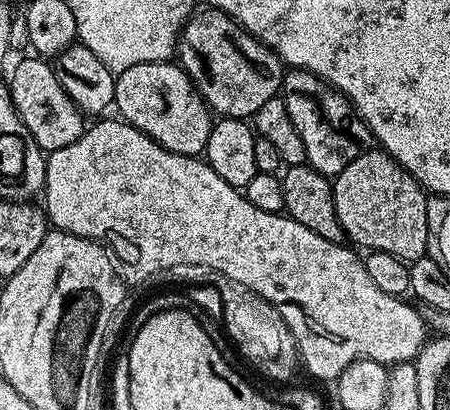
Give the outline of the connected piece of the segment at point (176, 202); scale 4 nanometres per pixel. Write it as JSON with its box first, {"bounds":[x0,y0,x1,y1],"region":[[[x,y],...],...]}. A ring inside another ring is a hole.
{"bounds":[44,119,428,382],"region":[[[104,119],[95,120],[98,122],[94,126],[91,124],[86,127],[74,143],[51,152],[46,158],[46,188],[44,190],[46,205],[44,204],[44,212],[53,228],[105,243],[120,266],[121,276],[127,282],[146,281],[153,273],[158,273],[161,269],[169,271],[176,264],[190,264],[201,265],[206,271],[215,269],[215,274],[243,284],[244,287],[250,288],[252,292],[266,300],[268,304],[277,306],[284,323],[291,329],[291,333],[295,337],[301,364],[312,376],[319,377],[322,381],[337,382],[344,367],[348,367],[348,363],[360,359],[372,359],[381,365],[393,367],[399,361],[413,361],[418,356],[428,340],[428,326],[425,316],[421,312],[417,313],[406,302],[406,299],[393,297],[380,291],[380,287],[376,287],[376,283],[372,283],[371,277],[368,276],[363,258],[357,257],[353,253],[353,251],[355,252],[353,248],[350,248],[351,250],[345,249],[345,244],[324,240],[320,235],[316,235],[316,231],[308,231],[308,227],[304,227],[304,223],[296,223],[296,219],[286,216],[285,212],[269,213],[268,211],[260,211],[260,207],[252,207],[252,203],[248,203],[245,195],[239,190],[233,189],[228,183],[224,183],[224,179],[220,179],[220,175],[216,175],[216,171],[212,171],[210,164],[201,156],[189,157],[168,151],[160,143],[156,143],[151,137],[144,135],[137,127],[128,125],[121,119],[100,120]]]}

